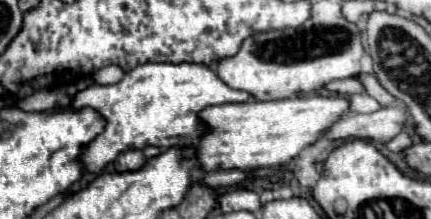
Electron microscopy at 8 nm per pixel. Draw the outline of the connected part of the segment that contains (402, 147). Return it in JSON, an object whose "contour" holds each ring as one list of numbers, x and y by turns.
{"contour":[[400,133,400,135,398,135,398,137,394,137,386,147,388,147,390,151,400,153,400,151,406,151,408,147,412,147,412,139,410,139,410,135,408,135,408,133]]}

